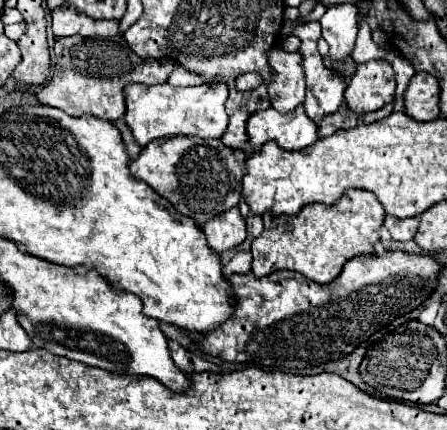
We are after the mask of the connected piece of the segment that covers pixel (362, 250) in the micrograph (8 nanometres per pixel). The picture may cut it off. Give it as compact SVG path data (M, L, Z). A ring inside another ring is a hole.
M363 189L347 191L347 195L343 195L343 199L337 205L309 203L293 217L291 215L277 215L277 217L263 219L265 229L263 229L261 237L257 237L251 244L253 275L265 277L275 271L289 269L289 271L297 271L297 273L305 275L307 279L311 279L315 283L327 285L341 273L343 265L349 259L353 259L357 255L373 255L375 253L375 245L379 241L379 229L383 227L383 219L385 219L385 211L383 211L383 205L379 203L377 195L373 195L371 191L363 191Z

